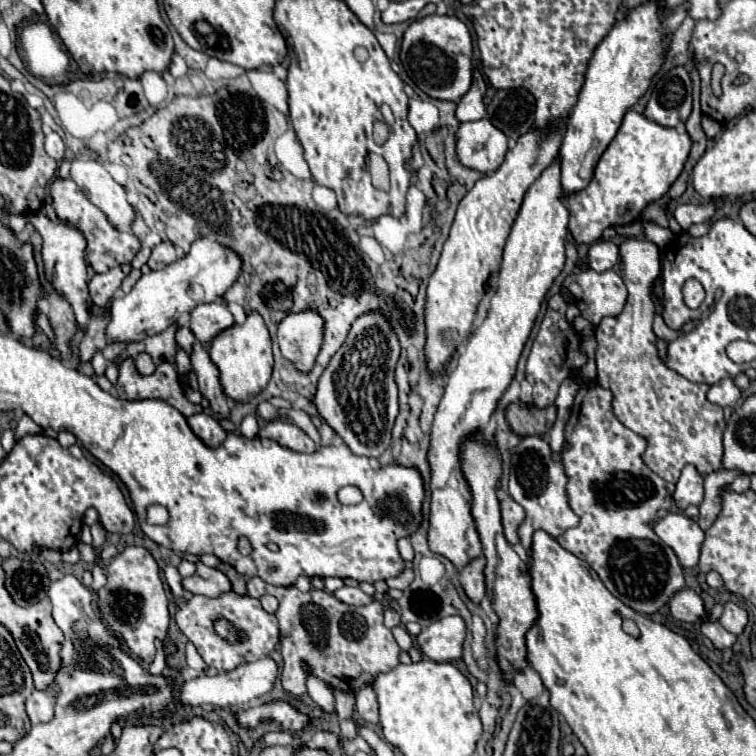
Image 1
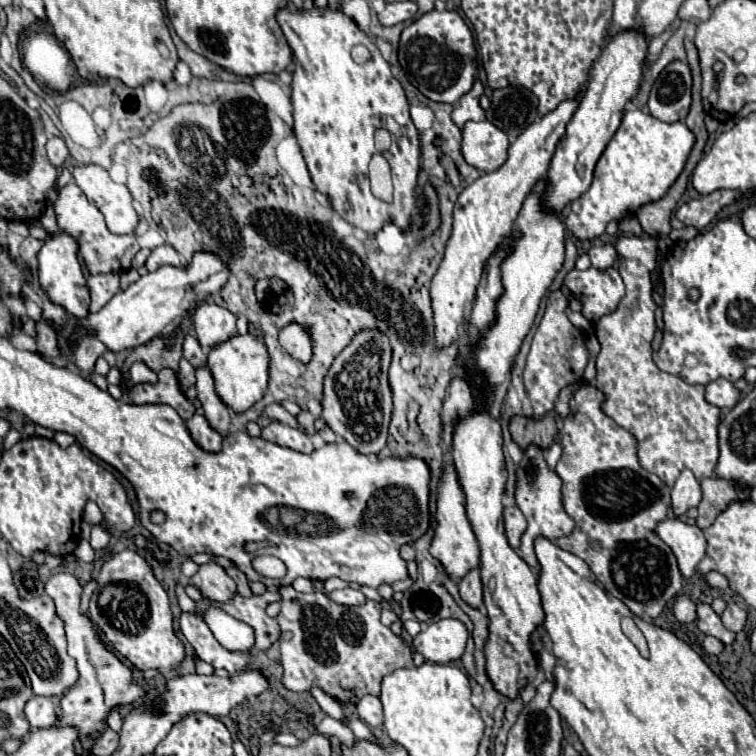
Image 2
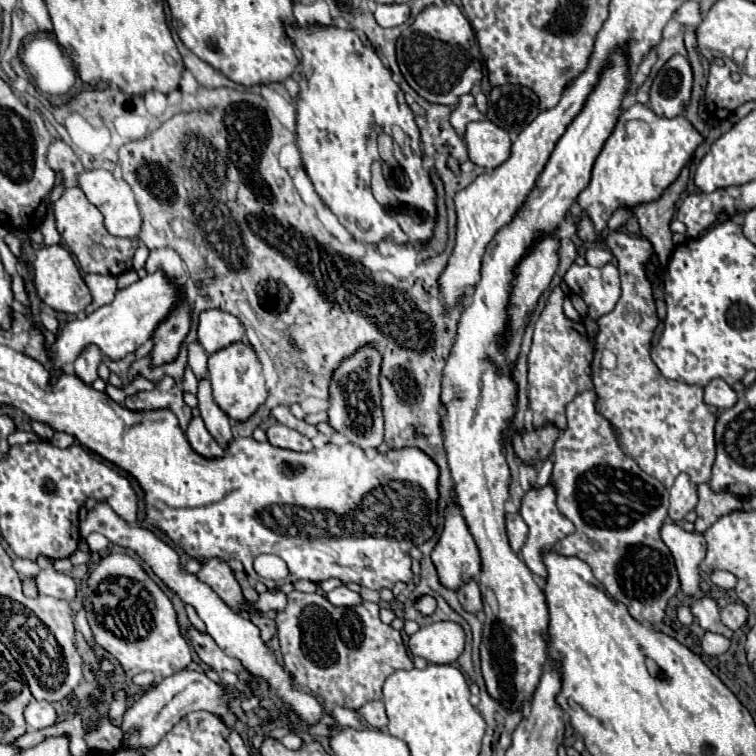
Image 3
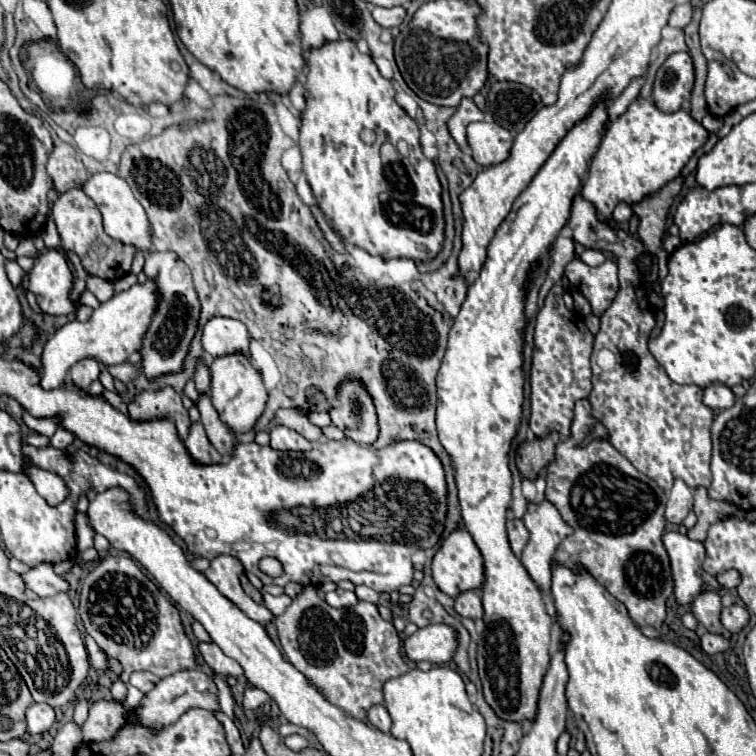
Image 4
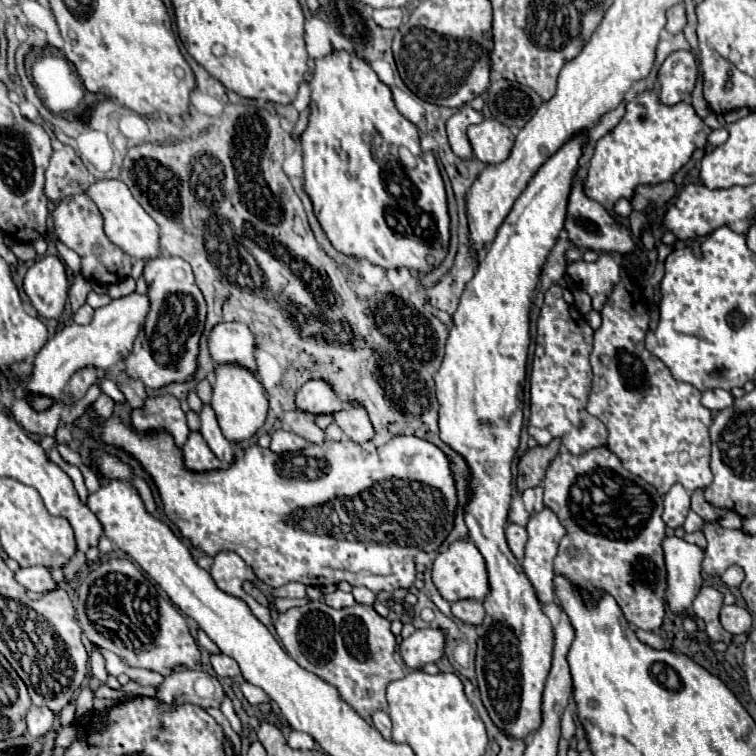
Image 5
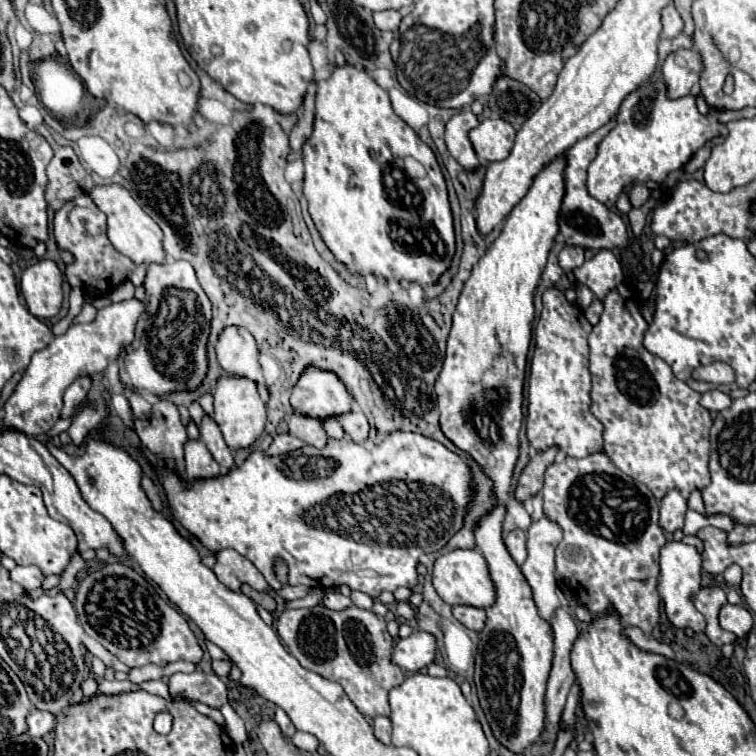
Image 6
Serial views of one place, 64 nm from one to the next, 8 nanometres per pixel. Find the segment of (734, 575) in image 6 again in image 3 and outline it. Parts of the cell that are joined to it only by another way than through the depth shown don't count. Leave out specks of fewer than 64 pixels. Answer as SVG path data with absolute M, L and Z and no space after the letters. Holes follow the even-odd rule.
M714 571L712 582L724 590L729 590L736 586L736 576L732 576L730 572L726 571Z

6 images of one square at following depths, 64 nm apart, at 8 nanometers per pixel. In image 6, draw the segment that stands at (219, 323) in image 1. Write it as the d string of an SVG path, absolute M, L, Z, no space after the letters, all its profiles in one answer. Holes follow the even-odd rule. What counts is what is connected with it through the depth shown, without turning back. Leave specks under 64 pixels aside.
M230 326L220 334L218 344L218 360L224 372L240 378L250 378L260 386L260 390L266 390L260 364L258 364L258 348L254 342L254 336L238 326Z

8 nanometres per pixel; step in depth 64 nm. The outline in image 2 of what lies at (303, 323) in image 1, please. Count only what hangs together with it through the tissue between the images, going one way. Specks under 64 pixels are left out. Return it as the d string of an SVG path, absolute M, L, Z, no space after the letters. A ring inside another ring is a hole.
M290 324L290 326L282 328L280 330L280 344L290 356L294 356L302 362L308 362L312 356L310 336L306 334L306 330L300 324Z

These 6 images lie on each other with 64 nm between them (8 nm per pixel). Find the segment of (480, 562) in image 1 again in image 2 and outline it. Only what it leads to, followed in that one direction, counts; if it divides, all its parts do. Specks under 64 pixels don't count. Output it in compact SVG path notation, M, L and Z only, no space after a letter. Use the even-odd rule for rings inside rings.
M472 570L468 572L462 582L458 584L460 596L462 600L472 606L472 608L480 608L482 606L482 582L480 582L480 570Z

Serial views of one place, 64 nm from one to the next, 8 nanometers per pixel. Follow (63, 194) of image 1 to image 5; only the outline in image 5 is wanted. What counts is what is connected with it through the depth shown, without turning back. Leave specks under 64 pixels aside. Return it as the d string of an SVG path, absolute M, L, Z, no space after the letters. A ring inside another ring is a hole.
M76 194L76 196L64 198L52 212L52 218L54 218L54 230L56 230L58 240L80 256L80 276L84 276L88 282L110 286L110 284L120 282L130 276L132 258L124 252L120 252L120 248L116 248L108 240L108 236L102 230L104 220L100 216L100 210L96 208L96 204L92 202L90 196Z

